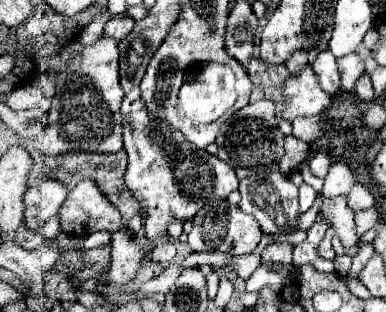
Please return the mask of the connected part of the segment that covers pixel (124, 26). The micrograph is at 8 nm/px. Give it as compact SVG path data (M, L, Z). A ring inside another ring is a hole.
M114 16L104 26L104 36L114 38L114 40L120 42L132 30L132 26L134 26L134 18L132 16Z

